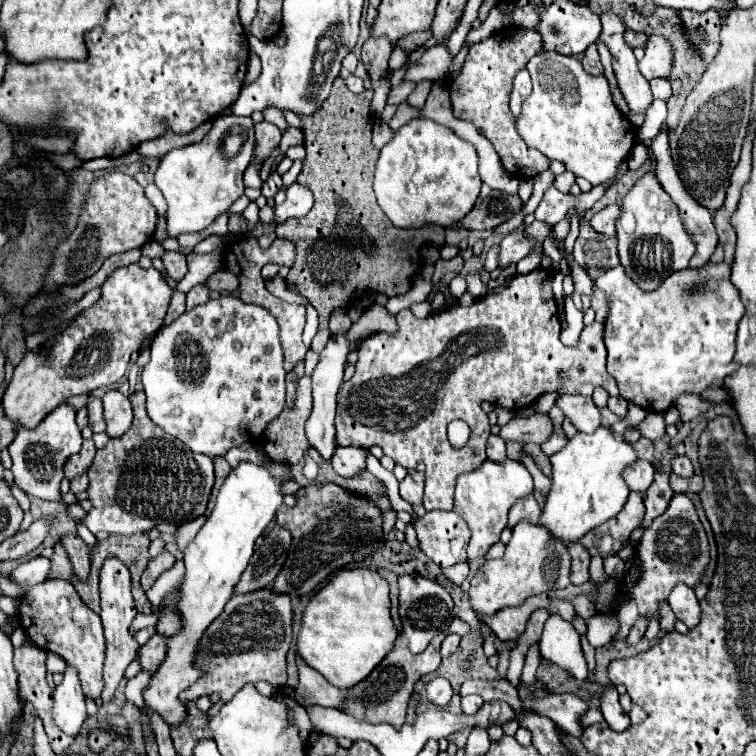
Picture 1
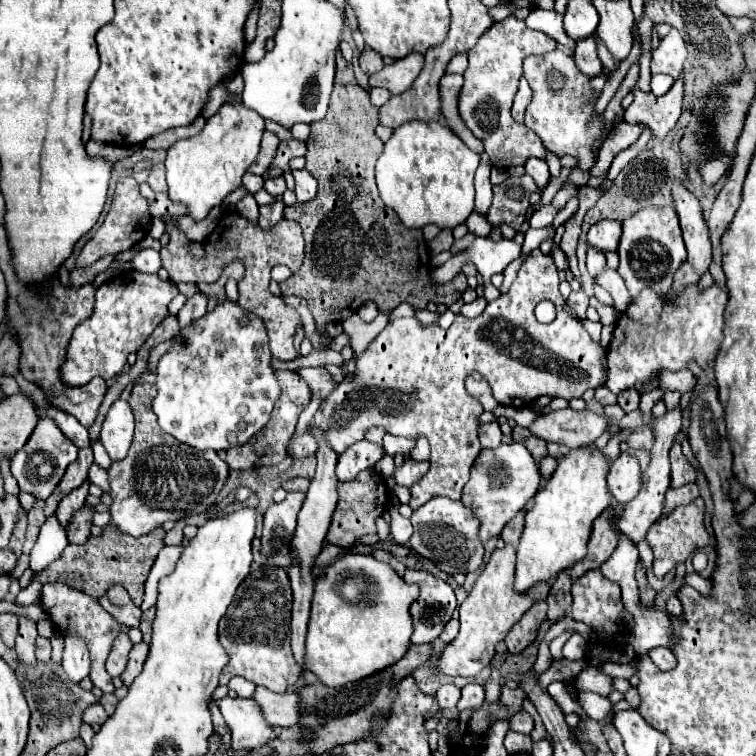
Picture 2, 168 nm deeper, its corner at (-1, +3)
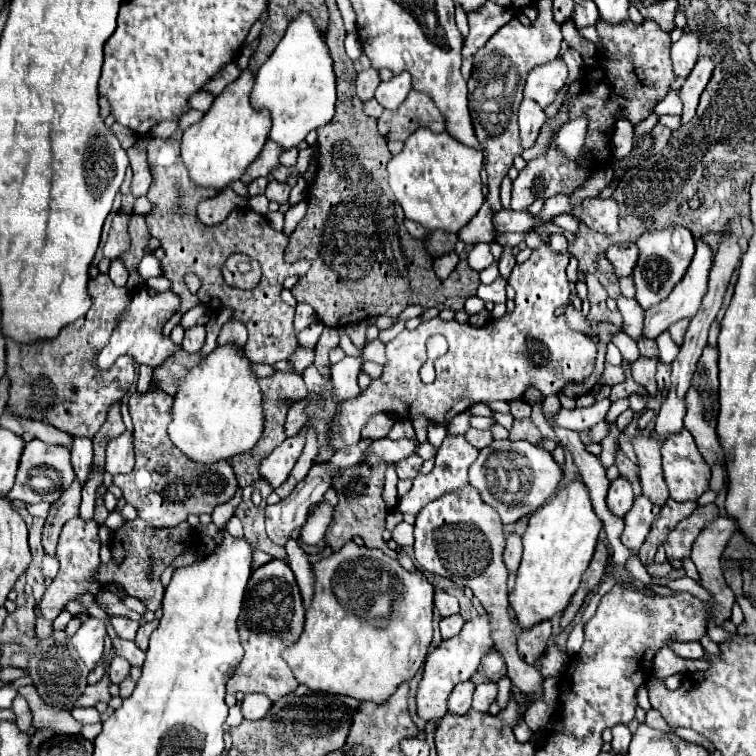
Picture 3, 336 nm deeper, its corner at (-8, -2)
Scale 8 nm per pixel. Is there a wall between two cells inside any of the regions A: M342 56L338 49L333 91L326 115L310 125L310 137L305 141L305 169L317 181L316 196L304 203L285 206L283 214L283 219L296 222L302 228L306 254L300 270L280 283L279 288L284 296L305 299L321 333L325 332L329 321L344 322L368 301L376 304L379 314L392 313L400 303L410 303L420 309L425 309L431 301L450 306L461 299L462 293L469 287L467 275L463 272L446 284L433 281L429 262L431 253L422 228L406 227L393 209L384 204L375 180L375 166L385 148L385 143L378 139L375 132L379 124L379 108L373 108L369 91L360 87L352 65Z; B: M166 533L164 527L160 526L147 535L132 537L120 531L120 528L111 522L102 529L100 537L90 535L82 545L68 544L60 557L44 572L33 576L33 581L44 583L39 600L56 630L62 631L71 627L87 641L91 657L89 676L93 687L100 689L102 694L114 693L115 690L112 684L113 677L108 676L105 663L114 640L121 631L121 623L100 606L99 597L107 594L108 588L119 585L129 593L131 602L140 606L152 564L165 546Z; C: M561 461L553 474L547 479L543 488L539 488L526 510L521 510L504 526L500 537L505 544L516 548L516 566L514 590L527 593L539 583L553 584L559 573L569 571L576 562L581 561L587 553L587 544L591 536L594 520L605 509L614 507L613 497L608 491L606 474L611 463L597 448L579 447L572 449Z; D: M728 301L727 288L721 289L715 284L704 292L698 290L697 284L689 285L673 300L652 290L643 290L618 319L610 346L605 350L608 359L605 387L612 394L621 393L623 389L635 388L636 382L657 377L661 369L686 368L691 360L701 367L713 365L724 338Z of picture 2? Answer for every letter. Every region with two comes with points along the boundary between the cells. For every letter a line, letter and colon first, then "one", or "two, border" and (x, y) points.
A: one
B: two, border (44, 583), (46, 581), (63, 583), (90, 594), (97, 600)
C: two, border (525, 510), (523, 526), (516, 548)
D: one

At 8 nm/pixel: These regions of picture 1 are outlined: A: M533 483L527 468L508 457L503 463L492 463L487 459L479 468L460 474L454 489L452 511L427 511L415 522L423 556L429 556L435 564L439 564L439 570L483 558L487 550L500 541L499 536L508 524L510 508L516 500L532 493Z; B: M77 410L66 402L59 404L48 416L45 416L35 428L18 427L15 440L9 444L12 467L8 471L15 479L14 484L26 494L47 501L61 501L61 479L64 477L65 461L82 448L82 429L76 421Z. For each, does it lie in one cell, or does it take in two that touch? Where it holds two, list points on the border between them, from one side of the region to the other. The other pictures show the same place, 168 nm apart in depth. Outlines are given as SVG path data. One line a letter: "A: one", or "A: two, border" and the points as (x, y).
A: two, border (452, 511), (467, 524), (470, 532), (466, 547), (467, 561)
B: one

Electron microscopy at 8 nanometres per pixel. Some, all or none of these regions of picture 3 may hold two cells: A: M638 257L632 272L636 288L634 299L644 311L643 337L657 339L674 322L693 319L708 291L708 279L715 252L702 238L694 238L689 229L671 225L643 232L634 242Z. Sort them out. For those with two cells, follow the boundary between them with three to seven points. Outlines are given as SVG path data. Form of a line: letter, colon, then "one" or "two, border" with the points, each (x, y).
A: two, border (694, 238), (695, 250), (682, 278), (672, 288), (666, 298), (644, 311)

